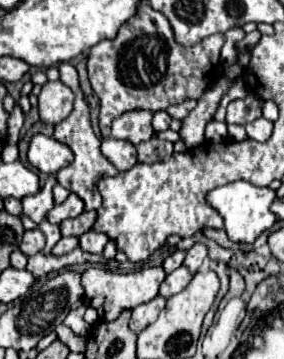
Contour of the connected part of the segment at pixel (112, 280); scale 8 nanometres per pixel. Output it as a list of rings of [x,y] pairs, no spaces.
[[[149,266],[141,268],[129,274],[119,274],[119,272],[109,272],[105,268],[87,268],[83,274],[83,288],[85,288],[85,300],[89,306],[93,306],[99,312],[101,320],[115,320],[123,310],[133,310],[139,304],[145,304],[153,300],[159,294],[159,286],[165,280],[165,270],[163,266]]]

